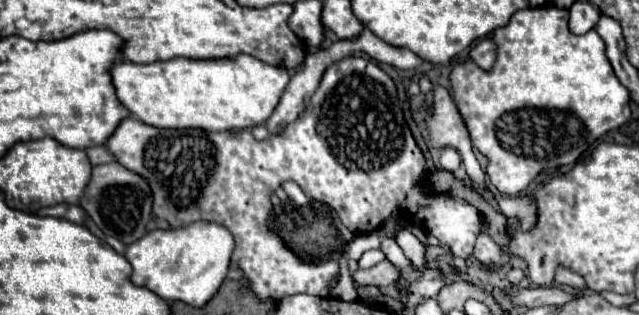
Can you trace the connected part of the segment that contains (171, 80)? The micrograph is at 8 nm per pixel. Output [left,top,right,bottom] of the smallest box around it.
[110,54,290,130]

